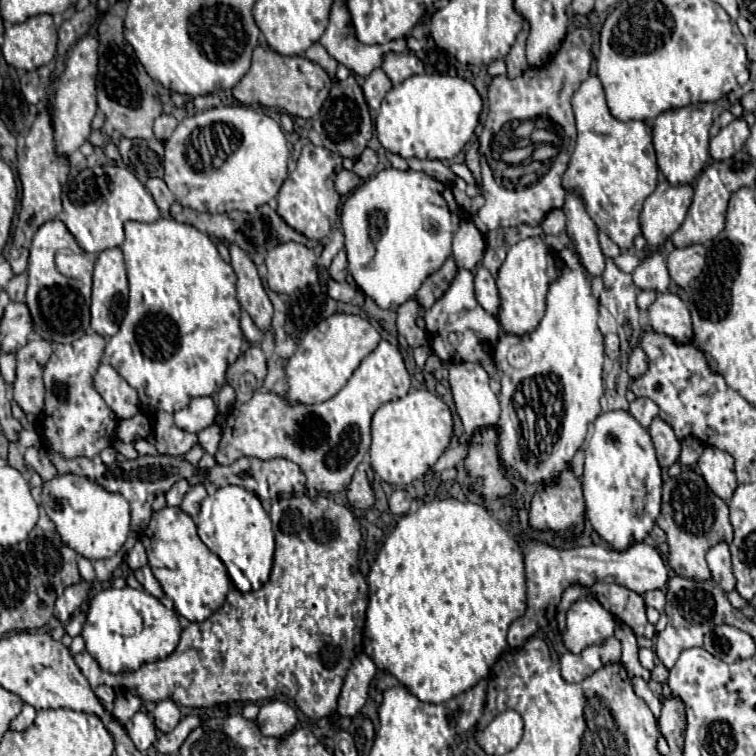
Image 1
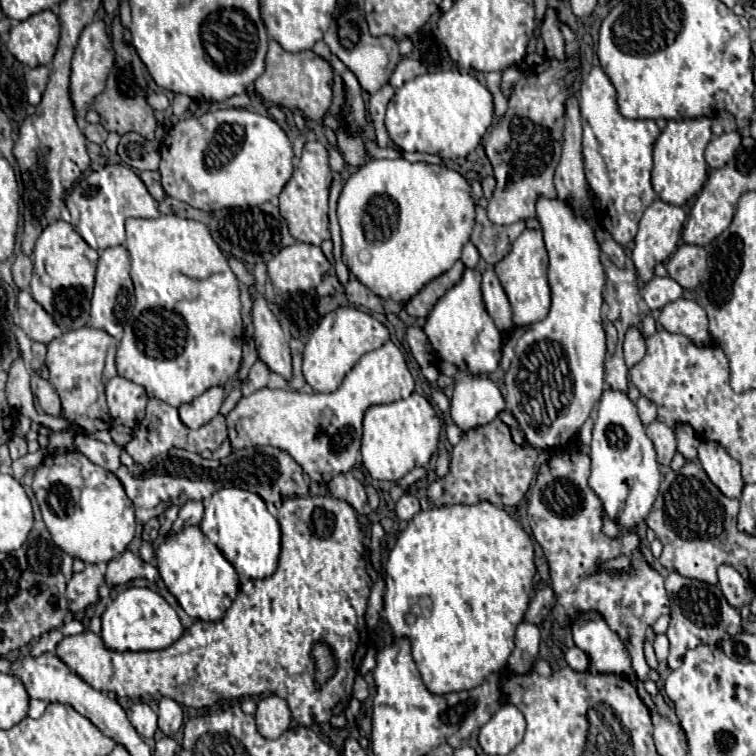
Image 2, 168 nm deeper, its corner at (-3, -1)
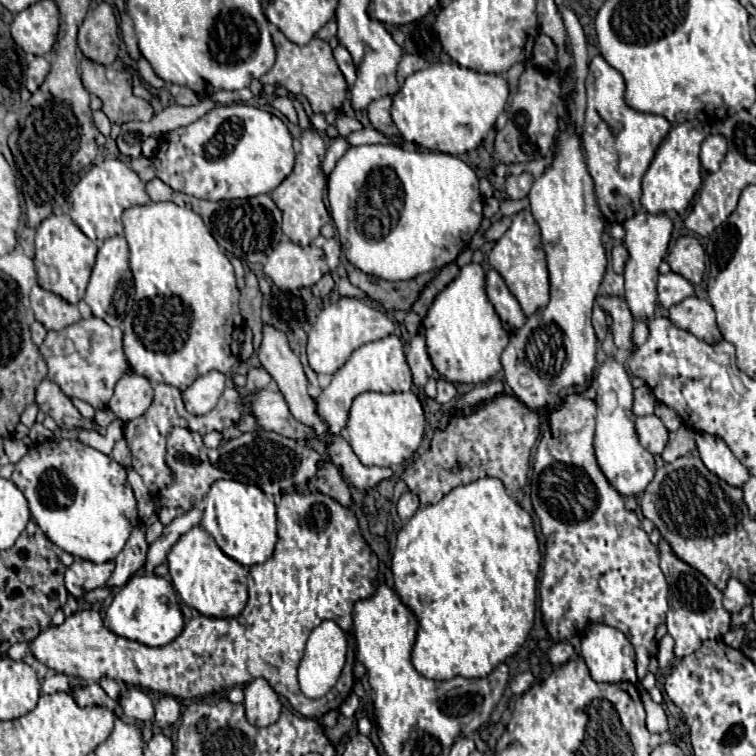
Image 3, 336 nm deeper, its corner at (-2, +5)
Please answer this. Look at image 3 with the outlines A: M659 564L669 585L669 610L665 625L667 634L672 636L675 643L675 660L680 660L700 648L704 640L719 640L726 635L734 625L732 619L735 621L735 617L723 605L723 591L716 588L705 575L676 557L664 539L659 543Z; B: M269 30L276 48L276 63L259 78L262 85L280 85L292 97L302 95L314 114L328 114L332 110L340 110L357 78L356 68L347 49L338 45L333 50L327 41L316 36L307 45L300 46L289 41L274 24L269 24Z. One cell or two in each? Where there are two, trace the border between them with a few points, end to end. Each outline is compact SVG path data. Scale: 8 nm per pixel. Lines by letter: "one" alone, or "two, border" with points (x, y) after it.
A: one
B: two, border (333, 50), (333, 59), (343, 75), (348, 92)

